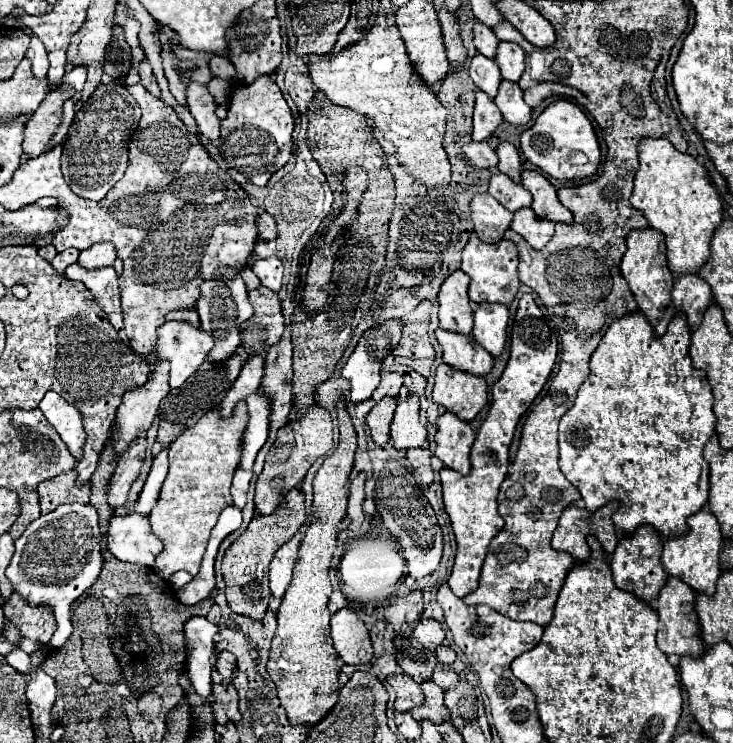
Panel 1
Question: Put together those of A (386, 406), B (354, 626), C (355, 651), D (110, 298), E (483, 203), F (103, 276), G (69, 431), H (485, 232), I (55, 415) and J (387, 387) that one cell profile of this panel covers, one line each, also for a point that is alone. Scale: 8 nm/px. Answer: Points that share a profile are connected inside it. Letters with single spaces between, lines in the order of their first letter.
A
B C
D F
E H
G I
J

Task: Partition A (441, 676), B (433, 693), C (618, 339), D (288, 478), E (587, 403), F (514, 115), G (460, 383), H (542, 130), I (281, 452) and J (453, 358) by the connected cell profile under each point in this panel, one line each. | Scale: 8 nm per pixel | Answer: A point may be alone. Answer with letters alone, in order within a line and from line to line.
A
B
C E
D I
F
G
H
J

